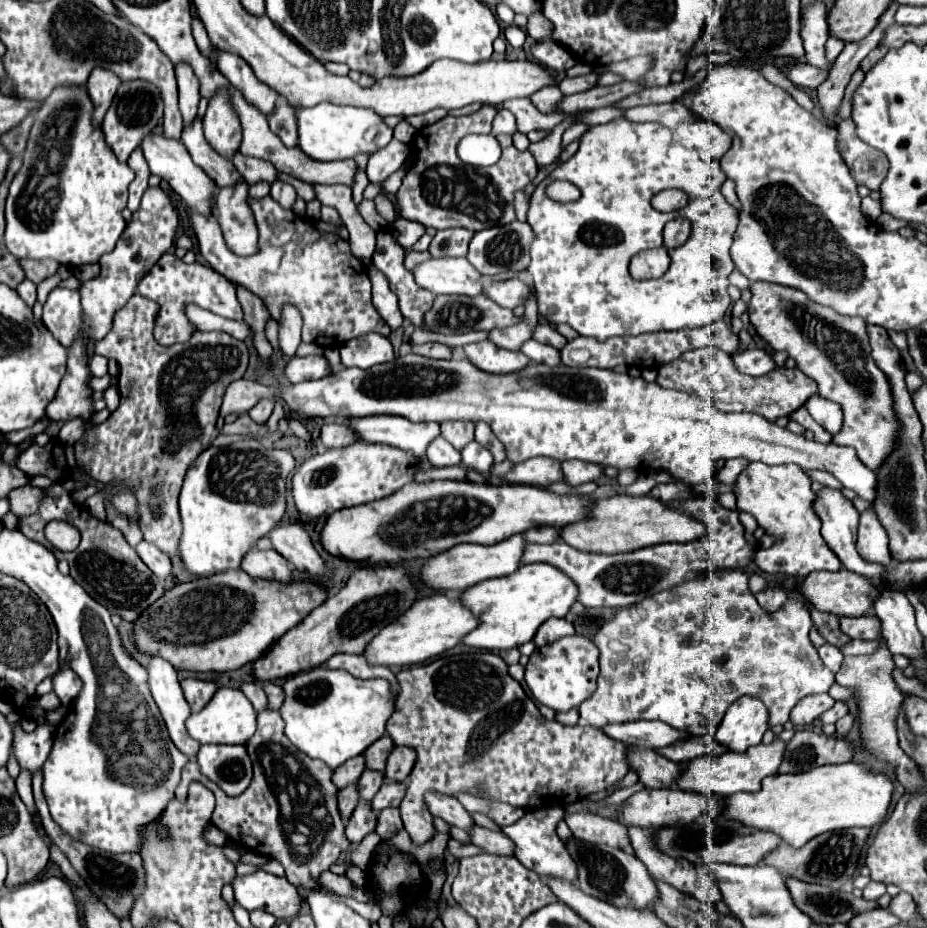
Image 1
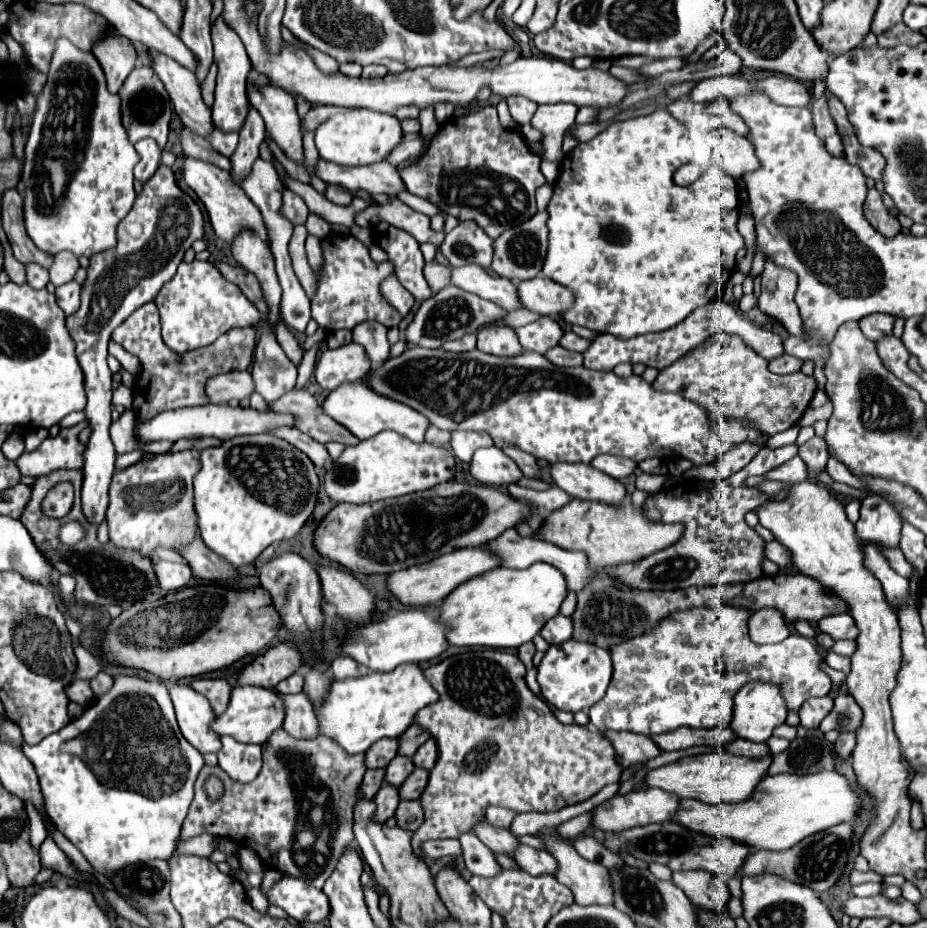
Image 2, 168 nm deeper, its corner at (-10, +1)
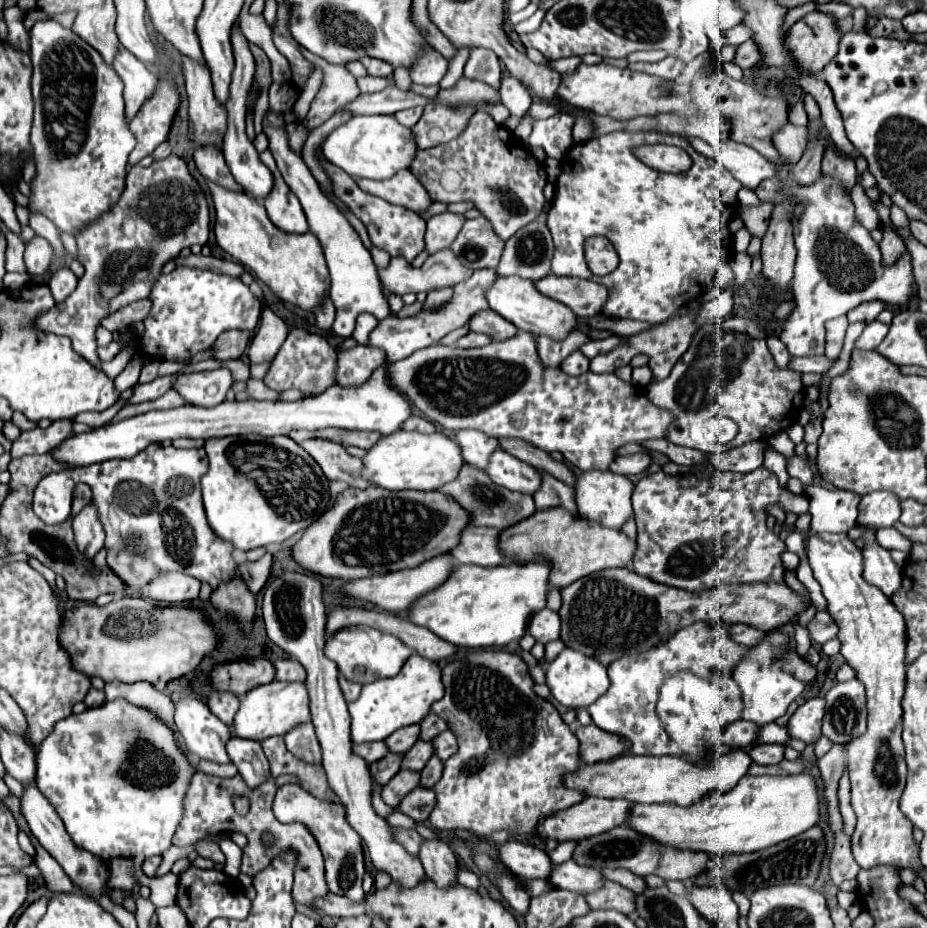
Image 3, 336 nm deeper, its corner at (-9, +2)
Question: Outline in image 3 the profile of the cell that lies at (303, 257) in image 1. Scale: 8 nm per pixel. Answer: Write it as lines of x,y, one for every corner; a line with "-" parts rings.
445,248
445,250
441,250
441,252
433,254
433,256
429,256
421,268
413,268
413,266
411,266
407,260
403,260
403,258
391,258
389,266
387,266
385,270
379,270
379,278
381,278
381,284
383,284
385,296
387,296
389,292
395,292
395,294
403,296
403,294
407,294
407,292
419,294
419,292
429,292
429,290
453,288
455,284
465,282
465,280
471,276
471,272
473,272
473,270
465,268
465,266
459,262
459,258
455,258
455,254
453,254
449,248

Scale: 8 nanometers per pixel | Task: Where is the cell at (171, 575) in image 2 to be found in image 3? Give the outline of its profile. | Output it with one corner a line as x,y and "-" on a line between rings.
161,574
155,582
151,582
143,596
151,598
155,602
161,602
165,606
175,606
181,602
191,602
199,596
201,582
185,576
185,574

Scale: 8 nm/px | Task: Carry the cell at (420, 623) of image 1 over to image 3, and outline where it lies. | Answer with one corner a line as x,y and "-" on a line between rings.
371,626
341,628
331,638
325,640
323,652
327,654
329,660
333,660
337,664
339,674
343,674
347,680
359,682
359,684
369,684
373,680
399,674
405,660
413,654
413,650
407,648
403,642
399,642
399,638
395,638
391,634
383,634

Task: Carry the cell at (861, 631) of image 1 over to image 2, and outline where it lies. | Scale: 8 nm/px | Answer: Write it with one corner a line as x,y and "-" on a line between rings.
848,613
824,617
818,621
818,627
820,627
820,631
832,635
834,639
856,639
856,635
860,633
852,615
848,615

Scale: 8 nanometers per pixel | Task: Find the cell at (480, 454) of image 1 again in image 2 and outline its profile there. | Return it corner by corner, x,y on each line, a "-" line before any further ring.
484,447
478,449
470,461
470,473
484,485
492,487
506,487
516,483
522,473
508,455
504,455
498,447

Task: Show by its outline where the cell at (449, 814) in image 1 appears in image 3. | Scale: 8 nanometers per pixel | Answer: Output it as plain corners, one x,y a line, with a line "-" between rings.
511,840
511,842
505,842
503,846
499,846
499,854
501,854
503,864
509,870
513,870
517,876
543,878
543,880
547,880
551,876
553,862
539,848

